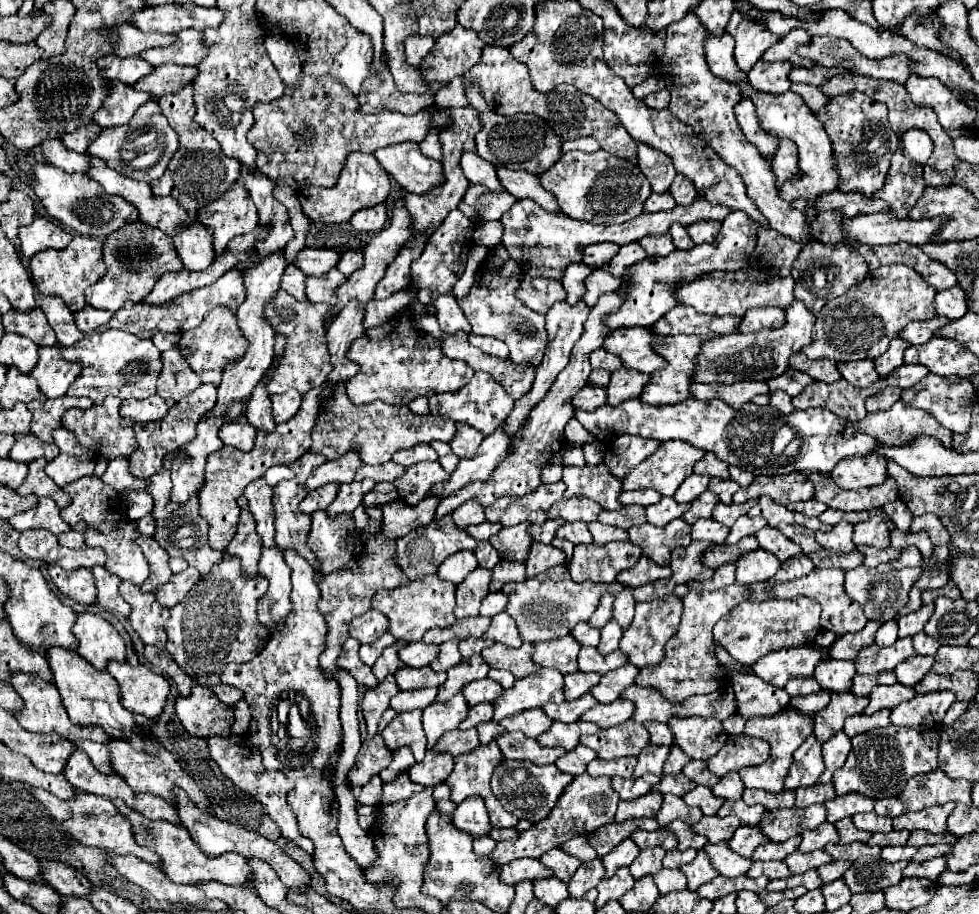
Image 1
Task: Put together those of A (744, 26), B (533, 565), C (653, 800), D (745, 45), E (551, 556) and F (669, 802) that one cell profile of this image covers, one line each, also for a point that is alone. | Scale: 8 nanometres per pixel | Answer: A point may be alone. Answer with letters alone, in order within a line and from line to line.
A D
B E
C
F

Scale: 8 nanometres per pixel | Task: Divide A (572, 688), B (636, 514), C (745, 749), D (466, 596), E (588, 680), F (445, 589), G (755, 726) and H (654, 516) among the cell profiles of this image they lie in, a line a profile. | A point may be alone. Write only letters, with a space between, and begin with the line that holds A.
A E
B
C
D
F
G
H

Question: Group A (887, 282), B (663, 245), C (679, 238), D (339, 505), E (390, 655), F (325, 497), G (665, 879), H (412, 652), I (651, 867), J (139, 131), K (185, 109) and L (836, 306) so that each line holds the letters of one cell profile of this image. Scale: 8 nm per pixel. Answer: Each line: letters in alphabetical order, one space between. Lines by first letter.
A L
B
C
D
E
F
G
H
I
J
K

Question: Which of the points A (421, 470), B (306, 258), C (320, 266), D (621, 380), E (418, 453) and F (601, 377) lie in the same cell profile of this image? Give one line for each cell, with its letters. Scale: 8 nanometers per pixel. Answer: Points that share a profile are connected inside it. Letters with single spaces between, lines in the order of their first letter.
A
B C
D
E
F

